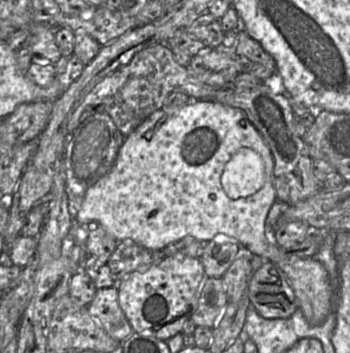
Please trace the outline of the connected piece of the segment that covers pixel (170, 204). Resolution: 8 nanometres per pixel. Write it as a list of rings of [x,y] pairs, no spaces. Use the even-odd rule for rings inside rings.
[[[192,100],[178,107],[163,107],[152,113],[124,140],[112,169],[91,186],[85,193],[75,219],[79,223],[92,221],[101,224],[104,229],[117,240],[131,239],[139,245],[153,250],[163,250],[171,243],[183,239],[185,236],[193,236],[200,241],[210,241],[216,234],[224,234],[235,238],[239,245],[247,247],[254,255],[276,264],[286,275],[292,290],[294,291],[297,307],[302,311],[306,321],[311,326],[321,325],[331,311],[333,288],[325,267],[315,258],[293,257],[281,249],[272,239],[266,226],[266,218],[277,196],[274,187],[274,159],[270,148],[263,137],[248,119],[246,113],[238,108],[223,105],[214,100]]]

